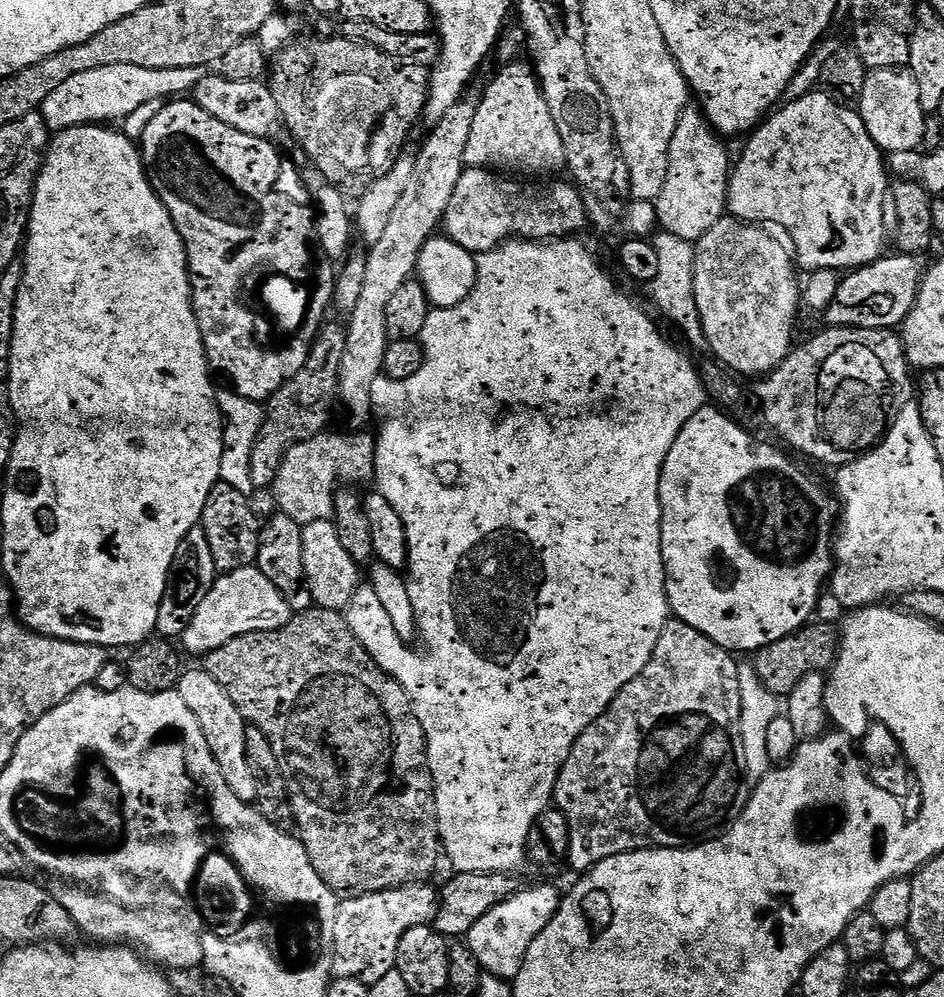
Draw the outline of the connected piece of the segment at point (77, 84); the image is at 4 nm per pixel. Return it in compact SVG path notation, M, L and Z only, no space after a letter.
M102 66L98 70L86 70L86 74L74 74L74 78L66 78L54 94L46 98L42 105L42 115L53 133L64 132L67 128L78 128L86 124L103 125L105 122L123 122L134 110L146 102L162 99L165 102L173 98L183 97L191 93L198 82L206 74L203 68L179 68L178 70L150 70L142 66Z

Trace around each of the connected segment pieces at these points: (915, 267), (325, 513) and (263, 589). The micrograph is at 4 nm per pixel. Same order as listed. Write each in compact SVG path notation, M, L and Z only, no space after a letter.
M881 255L874 263L849 271L841 279L837 286L837 294L826 311L827 323L831 327L859 330L864 333L872 332L875 328L903 325L904 319L910 314L913 302L916 301L916 291L920 288L922 260L920 256L891 255Z
M321 434L303 440L301 444L296 444L286 454L278 474L274 478L270 489L270 495L276 499L276 504L280 507L281 517L287 518L293 525L303 526L314 524L319 520L331 521L332 511L336 508L336 487L339 484L364 484L373 479L376 474L376 436L356 436L351 440L348 436L328 436Z
M254 566L225 572L212 583L206 598L202 598L198 610L190 618L190 626L186 626L182 643L190 655L203 658L239 636L276 632L292 621L294 608L288 604L291 603Z

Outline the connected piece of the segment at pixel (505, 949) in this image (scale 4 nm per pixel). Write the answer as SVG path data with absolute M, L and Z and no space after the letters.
M530 888L526 892L517 891L502 901L490 914L478 920L468 931L466 947L485 973L500 980L515 981L524 964L530 946L546 930L546 926L560 909L561 893L552 888Z

